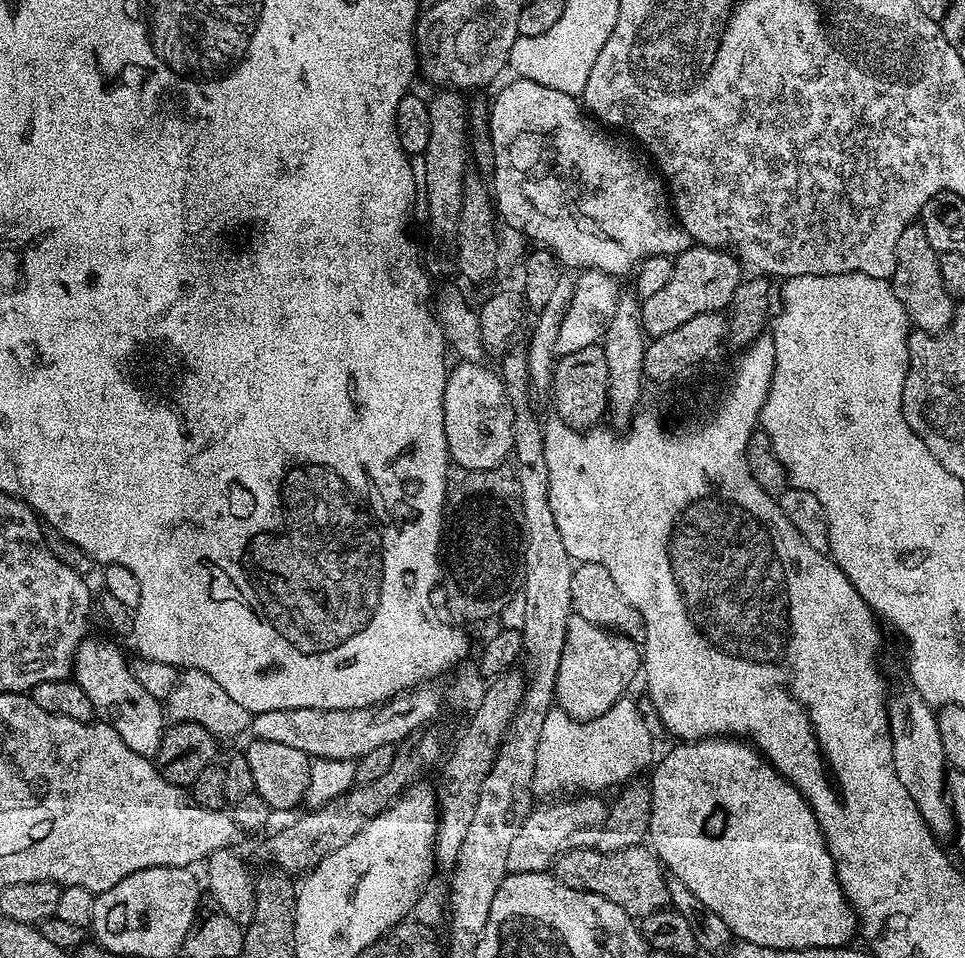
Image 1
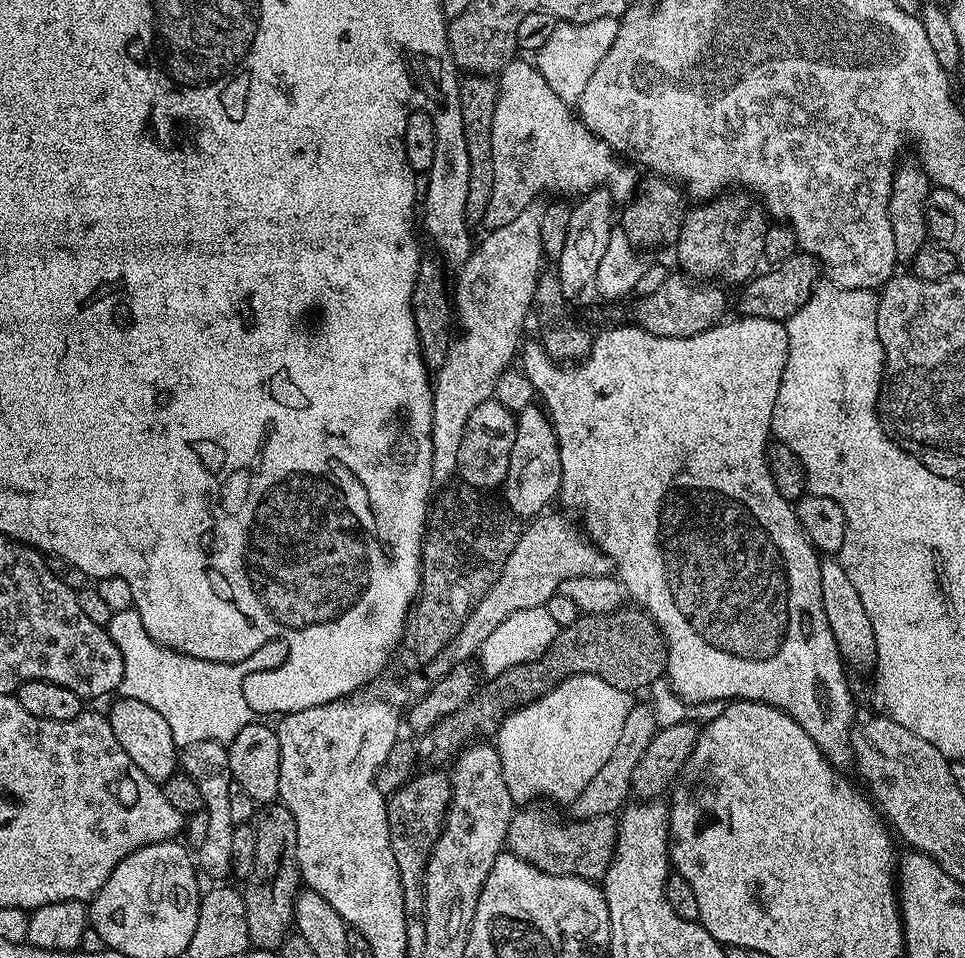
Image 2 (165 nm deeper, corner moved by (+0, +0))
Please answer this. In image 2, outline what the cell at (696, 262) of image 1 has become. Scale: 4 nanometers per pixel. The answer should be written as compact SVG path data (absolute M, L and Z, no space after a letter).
M721 194L692 207L687 209L680 239L674 245L676 260L684 267L683 275L697 282L712 282L720 278L716 276L724 276L725 285L737 286L757 275L756 267L762 264L763 242L770 225L763 207L744 194Z

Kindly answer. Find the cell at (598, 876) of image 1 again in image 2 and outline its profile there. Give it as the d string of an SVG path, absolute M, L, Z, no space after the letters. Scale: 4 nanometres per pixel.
M524 806L513 811L508 827L507 851L546 874L603 881L612 855L616 852L617 817L595 816L589 820L572 820L568 824L559 824L554 813L536 807L538 806Z

